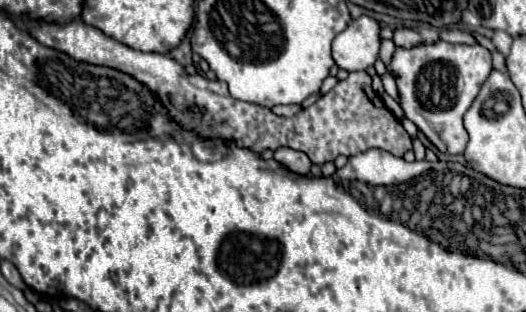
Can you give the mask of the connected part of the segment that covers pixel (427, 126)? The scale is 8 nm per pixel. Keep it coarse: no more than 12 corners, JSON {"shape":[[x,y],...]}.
{"shape":[[481,44],[397,48],[405,116],[463,154],[463,116],[491,72]]}

